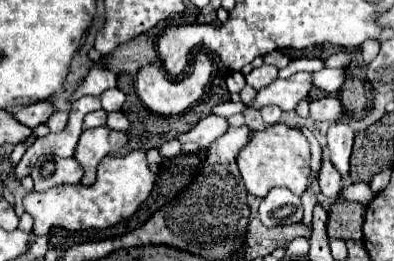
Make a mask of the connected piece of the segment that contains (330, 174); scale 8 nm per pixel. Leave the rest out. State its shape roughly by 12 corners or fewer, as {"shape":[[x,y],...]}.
{"shape":[[327,151],[319,169],[319,187],[327,197],[337,197],[343,177],[329,161]]}

